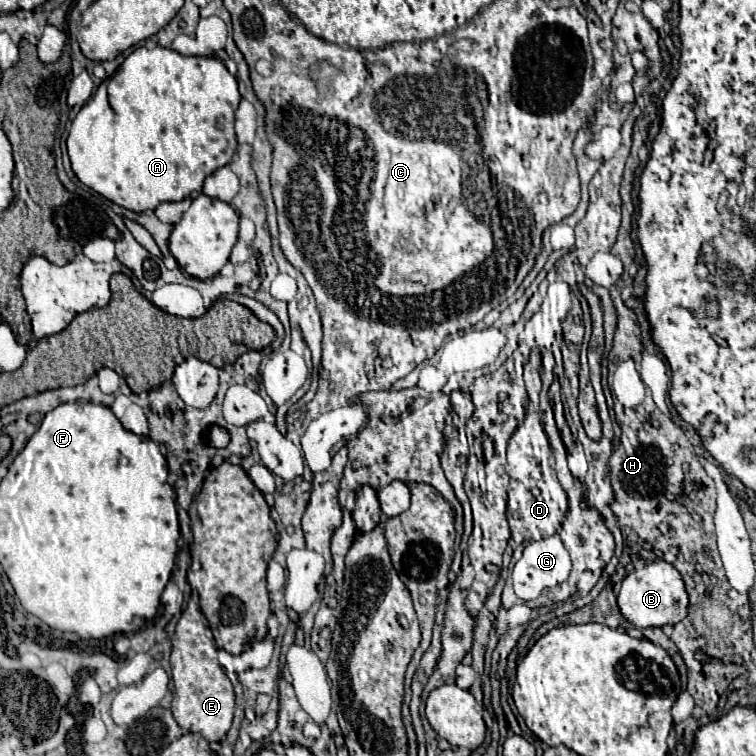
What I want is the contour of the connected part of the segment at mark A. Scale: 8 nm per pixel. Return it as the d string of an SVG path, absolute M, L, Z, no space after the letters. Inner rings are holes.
M138 47L134 49L126 59L124 63L118 67L118 71L105 80L96 93L90 97L90 101L80 109L80 113L76 115L76 119L72 121L72 127L70 127L70 133L68 133L68 139L66 139L66 145L68 145L68 155L70 155L70 161L72 161L72 169L76 173L76 177L88 185L90 189L98 191L100 195L104 195L106 199L118 203L120 207L124 209L130 209L130 211L148 211L148 209L156 209L158 203L164 203L164 201L182 201L186 197L192 197L194 193L200 193L202 191L202 185L204 185L204 179L214 173L216 169L224 167L230 163L238 143L236 143L236 135L234 135L234 107L238 107L240 103L240 93L238 93L238 81L234 75L228 73L226 65L218 59L218 57L186 57L186 55L180 55L172 49L166 49L166 47L154 47L154 49L146 49L146 47ZM144 109L172 109L172 113L142 113L142 119L136 115L136 113L114 113L114 111L144 111ZM218 119L224 119L224 125L218 127Z

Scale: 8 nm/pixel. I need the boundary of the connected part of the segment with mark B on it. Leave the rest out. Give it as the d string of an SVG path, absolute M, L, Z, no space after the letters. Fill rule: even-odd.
M652 561L642 569L628 573L618 593L618 607L622 615L636 627L662 627L676 625L688 613L688 593L684 589L682 575L672 563Z

